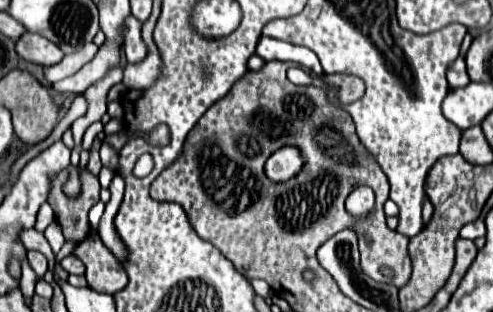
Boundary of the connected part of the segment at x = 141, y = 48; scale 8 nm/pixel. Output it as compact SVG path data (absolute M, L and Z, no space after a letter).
M134 16L126 18L126 38L122 40L122 50L126 52L128 62L140 62L146 56L146 46L140 36L142 22L136 20Z

